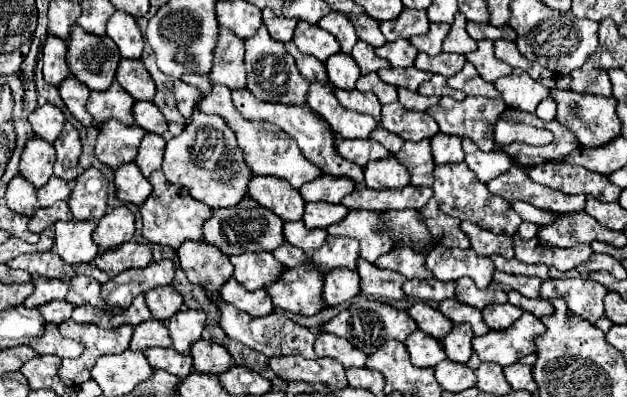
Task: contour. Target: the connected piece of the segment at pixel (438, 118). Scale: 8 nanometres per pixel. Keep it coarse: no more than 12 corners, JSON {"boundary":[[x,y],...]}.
{"boundary":[[441,98],[427,114],[443,134],[495,148],[501,98]]}

